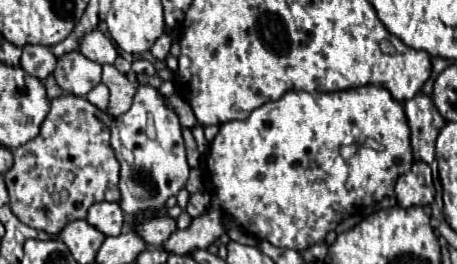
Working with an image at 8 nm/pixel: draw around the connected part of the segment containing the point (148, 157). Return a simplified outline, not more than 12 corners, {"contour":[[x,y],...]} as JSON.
{"contour":[[139,84],[111,122],[119,206],[165,208],[187,182],[179,116]]}

